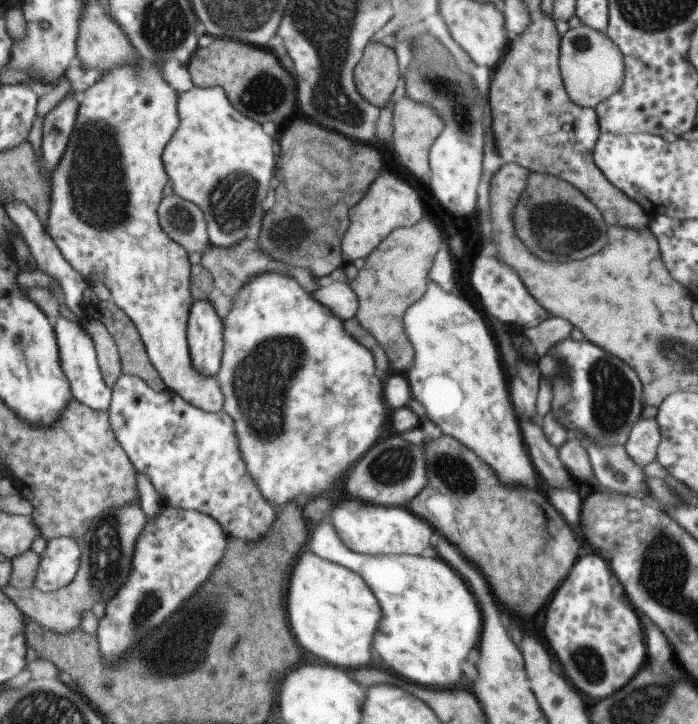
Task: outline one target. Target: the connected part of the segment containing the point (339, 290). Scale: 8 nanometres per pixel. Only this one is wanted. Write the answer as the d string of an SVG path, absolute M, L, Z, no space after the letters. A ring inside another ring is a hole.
M328 276L318 280L317 288L310 295L340 321L353 318L358 305L349 283L335 282Z

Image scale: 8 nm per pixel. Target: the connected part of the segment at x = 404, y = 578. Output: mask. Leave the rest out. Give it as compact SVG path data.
M327 517L309 532L307 550L321 559L357 573L368 588L377 592L381 608L385 608L385 624L377 636L373 654L381 658L399 676L431 688L451 688L461 676L459 662L475 648L481 630L481 618L473 596L467 592L459 576L439 558L419 555L367 555L349 549L337 536Z

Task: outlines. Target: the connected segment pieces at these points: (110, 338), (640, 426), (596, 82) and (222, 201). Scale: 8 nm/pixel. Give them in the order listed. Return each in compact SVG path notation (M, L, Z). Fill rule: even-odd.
M84 318L84 326L96 343L98 360L104 379L113 388L122 375L122 356L114 336L102 320Z
M639 418L639 420L633 424L632 430L629 431L629 436L627 442L624 444L625 452L627 456L640 468L643 472L643 468L653 462L656 458L656 448L660 442L660 431L658 424L654 419L644 420Z
M580 25L567 29L560 36L560 75L569 98L575 104L595 108L621 86L624 68L622 52L605 33Z
M193 87L179 95L178 111L180 127L164 150L164 165L169 178L173 180L176 195L193 201L205 212L211 244L227 248L242 241L249 226L261 220L261 200L267 194L273 152L271 138L261 130L259 124L237 112L225 96L221 87Z

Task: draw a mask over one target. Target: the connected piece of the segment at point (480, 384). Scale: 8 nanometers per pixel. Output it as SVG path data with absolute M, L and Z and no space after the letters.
M431 282L427 284L427 290L421 295L419 300L416 300L413 304L407 307L407 310L402 316L402 327L405 336L408 338L409 344L413 348L413 364L405 374L405 380L410 385L410 396L414 398L423 406L425 416L439 427L441 434L449 435L450 437L457 436L457 440L461 440L467 448L473 448L473 452L477 452L477 456L481 456L481 460L485 460L485 464L489 464L489 468L493 468L493 472L497 472L497 478L503 482L503 484L511 484L511 482L517 482L517 484L533 484L535 482L535 472L533 472L533 466L529 462L529 456L527 456L527 450L521 442L521 434L519 434L519 428L517 428L517 422L515 422L515 416L513 416L513 408L509 404L509 398L507 398L507 386L505 386L505 378L503 378L503 372L499 368L499 354L497 354L497 346L493 342L493 338L489 336L489 330L487 326L483 324L481 316L461 298L453 296L453 294L447 294L447 291L443 292L437 283Z

